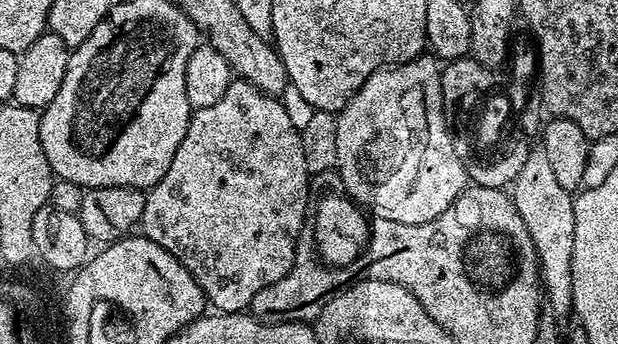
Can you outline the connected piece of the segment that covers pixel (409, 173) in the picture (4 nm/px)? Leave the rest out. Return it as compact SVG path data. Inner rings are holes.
M425 53L417 59L411 59L405 63L397 63L394 67L382 67L365 81L362 89L350 97L350 101L336 115L337 121L337 159L334 168L335 174L340 174L344 182L346 195L365 212L371 213L375 218L386 221L402 221L402 225L422 225L426 221L434 221L438 213L446 213L450 205L469 186L468 168L465 160L458 157L453 132L448 130L444 120L444 106L442 105L442 85L440 84L441 64L431 54Z

